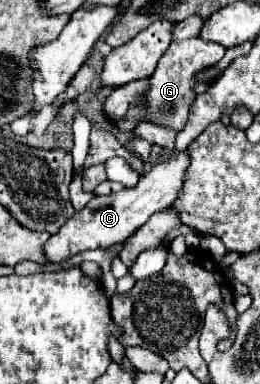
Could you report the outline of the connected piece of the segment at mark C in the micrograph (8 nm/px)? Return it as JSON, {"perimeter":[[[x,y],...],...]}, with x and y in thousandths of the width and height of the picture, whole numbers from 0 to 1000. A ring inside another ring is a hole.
{"perimeter":[[[658,398],[650,414],[588,430],[565,451],[542,456],[542,471],[512,492],[473,492],[442,508],[419,513],[365,513],[342,539],[319,549],[296,549],[265,581],[250,581],[196,622],[173,633],[165,659],[181,685],[235,685],[281,664],[304,664],[342,648],[404,648],[442,633],[481,628],[504,617],[535,591],[565,581],[565,570],[658,539],[658,529],[681,518],[681,503],[704,487],[704,461],[712,461],[712,435],[727,435],[727,404],[712,398]]]}

